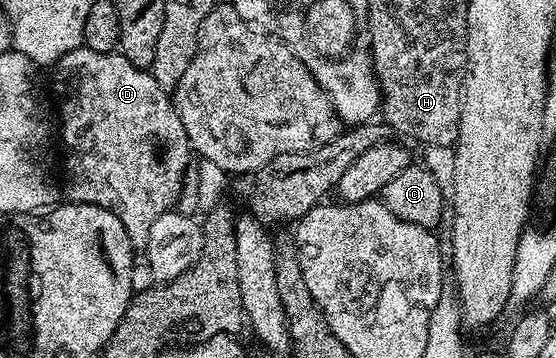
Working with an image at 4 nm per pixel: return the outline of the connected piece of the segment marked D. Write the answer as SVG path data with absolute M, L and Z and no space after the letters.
M86 46L77 50L69 50L69 54L65 54L59 59L58 64L54 65L53 72L55 72L55 88L59 91L60 96L59 116L63 119L63 148L67 151L63 156L63 164L67 167L66 199L73 204L92 204L109 210L119 219L121 226L125 226L132 241L146 241L153 222L157 222L157 218L161 218L161 214L172 211L176 207L175 199L178 198L179 187L183 184L183 167L190 160L193 160L193 149L187 143L185 126L173 107L173 100L168 89L162 88L151 77L148 69L133 66L133 62L129 62L118 51L98 52L97 50L89 50Z

